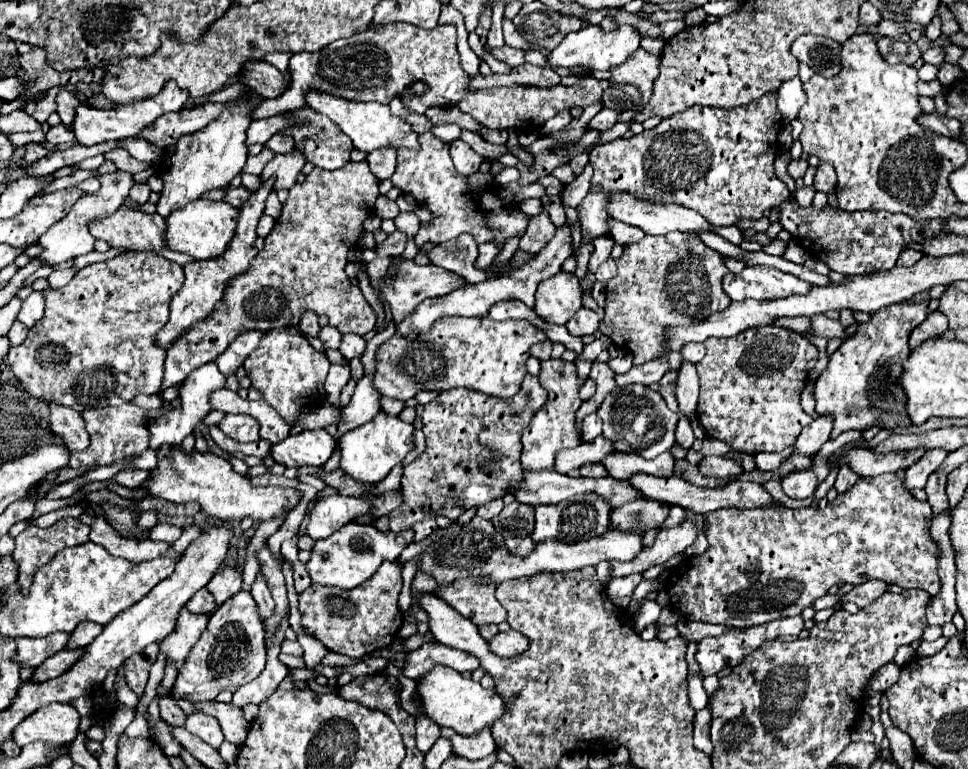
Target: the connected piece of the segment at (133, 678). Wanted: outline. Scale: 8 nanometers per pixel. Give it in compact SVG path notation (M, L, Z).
M150 644L142 652L130 656L130 660L126 660L126 666L124 666L126 682L136 692L138 698L142 698L142 694L144 694L150 666L156 662L156 656L158 656L158 644Z

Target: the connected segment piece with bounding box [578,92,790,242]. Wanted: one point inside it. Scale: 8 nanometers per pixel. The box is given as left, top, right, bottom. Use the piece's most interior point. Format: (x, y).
(720, 163)

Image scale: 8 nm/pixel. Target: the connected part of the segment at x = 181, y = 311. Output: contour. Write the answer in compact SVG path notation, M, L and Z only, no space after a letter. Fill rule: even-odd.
M264 180L260 182L260 188L254 190L250 194L250 198L240 206L240 216L238 216L238 226L236 226L236 232L234 232L234 238L232 242L228 244L228 248L224 250L222 256L216 256L216 258L210 258L210 260L194 260L194 262L188 262L184 266L184 274L186 274L186 280L182 284L182 288L174 294L172 298L172 304L170 304L170 320L168 324L158 332L156 336L156 344L162 346L162 348L170 348L170 344L174 344L174 340L186 330L190 328L192 324L196 324L198 320L204 320L214 304L222 298L222 292L226 288L226 282L230 278L234 278L236 274L242 274L252 256L258 254L258 248L254 248L254 242L256 242L256 226L258 226L258 220L260 216L264 214L264 202L268 198L268 194L272 192L272 186L274 186L274 180Z

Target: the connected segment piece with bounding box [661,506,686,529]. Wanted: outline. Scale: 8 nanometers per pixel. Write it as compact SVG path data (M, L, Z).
M671 506L670 507L670 514L668 518L662 524L662 528L672 528L676 525L679 525L685 519L686 514L683 508L680 506Z

